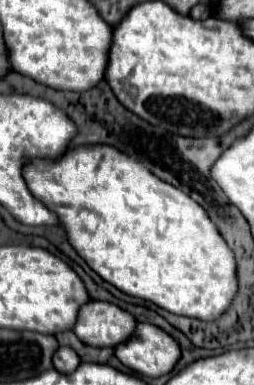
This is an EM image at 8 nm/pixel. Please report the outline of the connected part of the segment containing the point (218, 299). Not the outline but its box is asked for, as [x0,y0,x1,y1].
[26,144,238,320]

